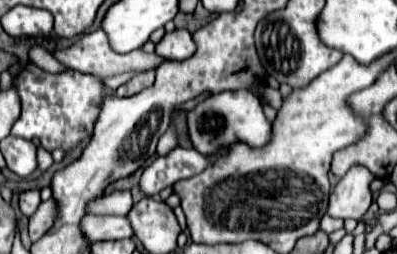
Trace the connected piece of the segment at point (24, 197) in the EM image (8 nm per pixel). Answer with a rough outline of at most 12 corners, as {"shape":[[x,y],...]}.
{"shape":[[40,192],[20,194],[20,210],[32,216],[40,206]]}

